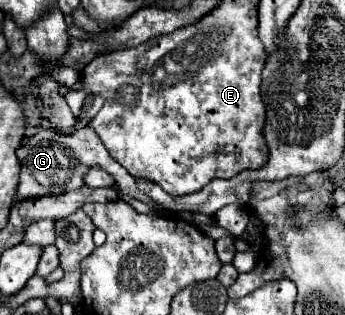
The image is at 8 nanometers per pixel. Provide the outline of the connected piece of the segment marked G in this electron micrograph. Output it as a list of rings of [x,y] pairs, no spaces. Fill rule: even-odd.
[[[90,126],[74,130],[72,134],[60,134],[60,132],[50,130],[50,128],[40,128],[40,132],[34,138],[24,140],[24,144],[18,150],[18,158],[22,162],[20,184],[18,184],[18,198],[20,200],[48,196],[48,194],[58,196],[58,194],[78,190],[84,186],[84,182],[82,182],[84,170],[88,170],[92,166],[100,166],[100,168],[108,170],[108,174],[112,174],[112,178],[116,180],[118,188],[122,188],[132,198],[138,198],[138,194],[140,194],[136,180],[114,158],[110,158],[108,150],[104,148],[98,134]],[[40,182],[48,182],[48,184],[40,184]]]

